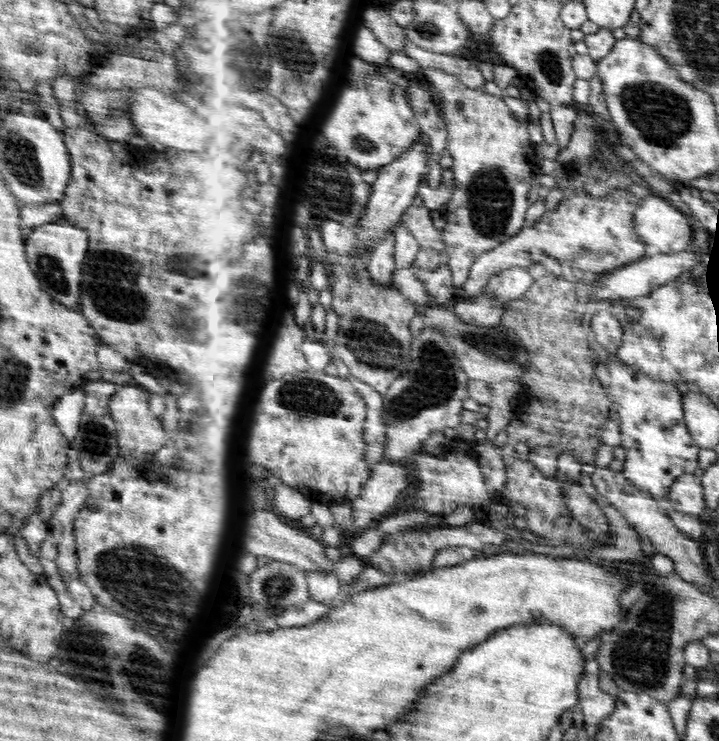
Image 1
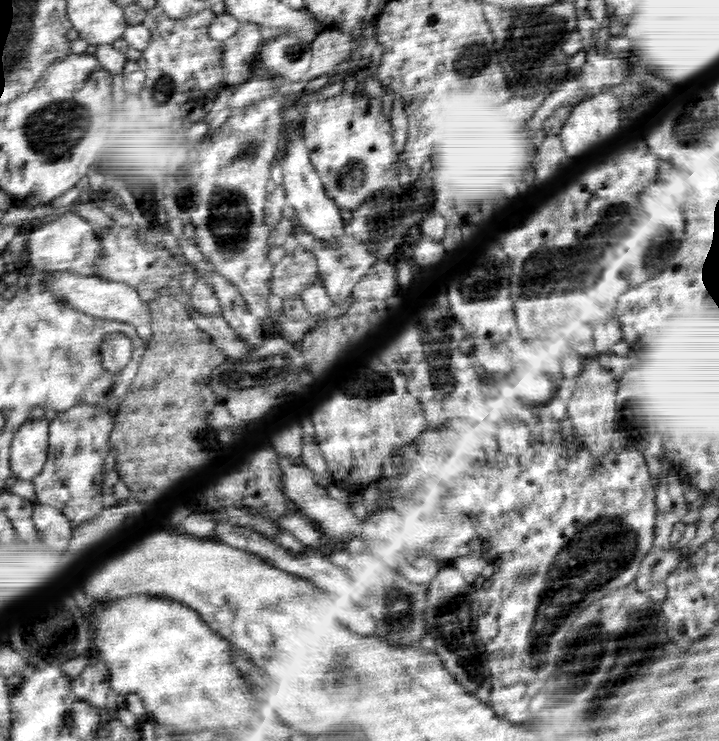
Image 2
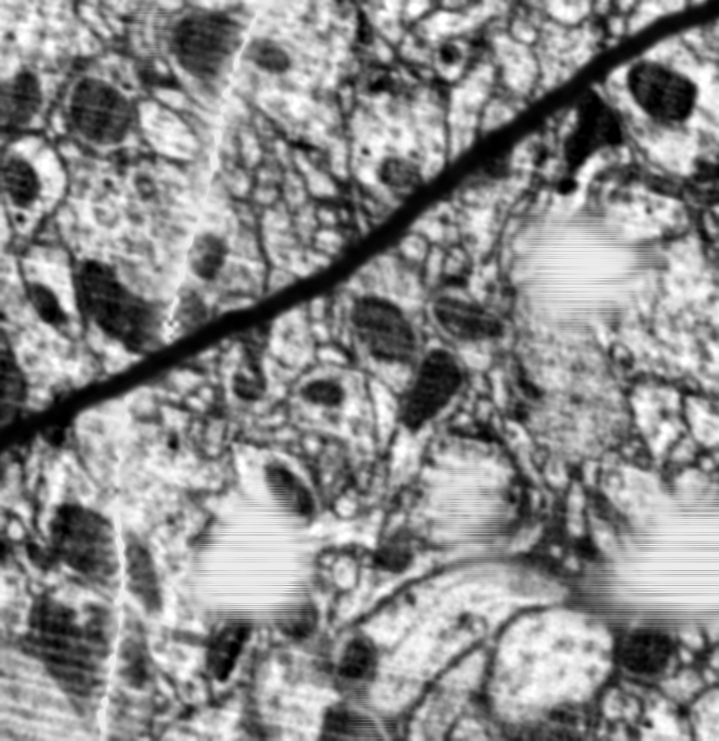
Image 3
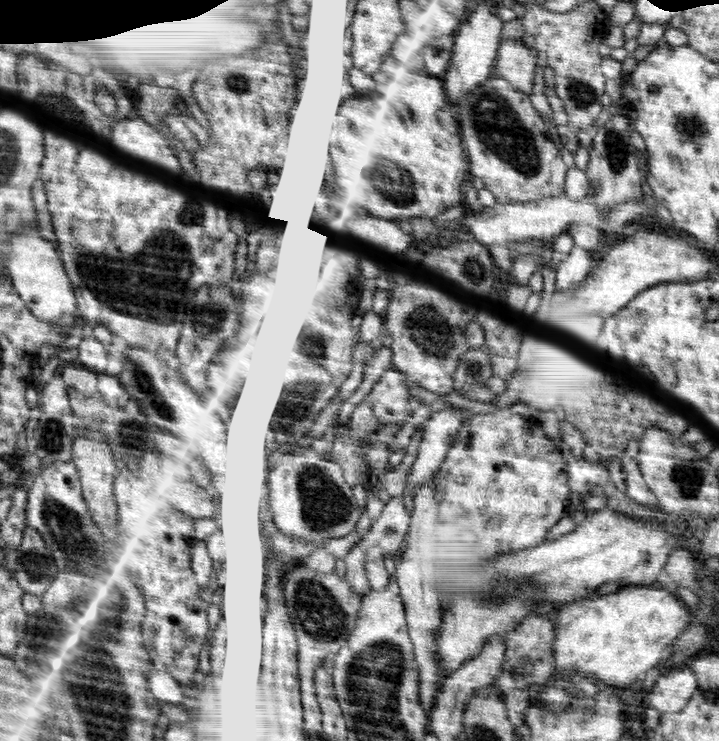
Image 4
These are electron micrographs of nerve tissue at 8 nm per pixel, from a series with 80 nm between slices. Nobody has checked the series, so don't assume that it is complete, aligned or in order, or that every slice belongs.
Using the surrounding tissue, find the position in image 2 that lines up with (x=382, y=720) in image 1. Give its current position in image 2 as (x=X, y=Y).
(x=303, y=725)

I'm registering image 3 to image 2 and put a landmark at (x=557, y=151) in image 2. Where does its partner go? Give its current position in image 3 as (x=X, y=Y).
(x=194, y=154)

